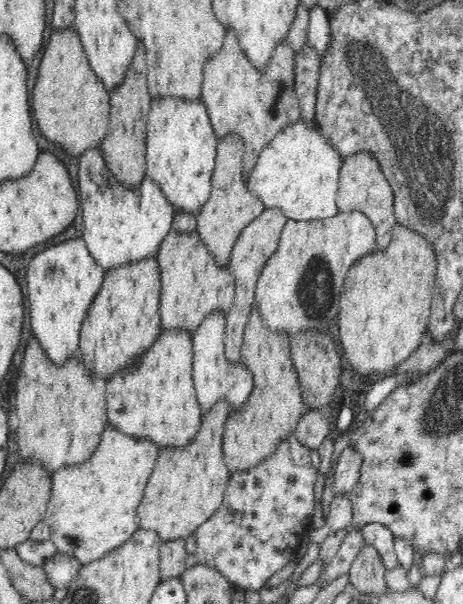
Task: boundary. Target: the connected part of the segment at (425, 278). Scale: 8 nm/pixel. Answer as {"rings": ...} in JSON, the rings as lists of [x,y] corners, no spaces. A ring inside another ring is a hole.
{"rings":[[[398,223],[394,226],[391,239],[385,251],[377,249],[371,255],[355,262],[345,274],[341,288],[338,304],[338,344],[344,348],[345,360],[359,376],[389,374],[395,366],[403,364],[403,360],[423,343],[423,332],[429,324],[438,269],[435,242],[427,241],[423,232],[415,232],[410,228],[407,230],[406,226],[403,228],[403,225]]]}

